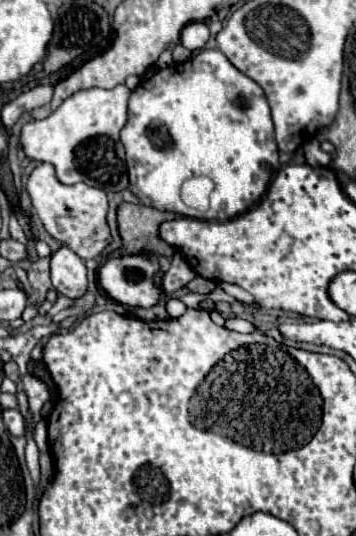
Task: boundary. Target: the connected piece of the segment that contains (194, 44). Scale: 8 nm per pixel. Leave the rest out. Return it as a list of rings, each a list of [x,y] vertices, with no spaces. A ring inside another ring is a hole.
[[[189,23],[183,31],[181,31],[181,45],[185,49],[189,49],[191,53],[199,51],[205,47],[205,43],[209,41],[209,27],[205,23]]]

